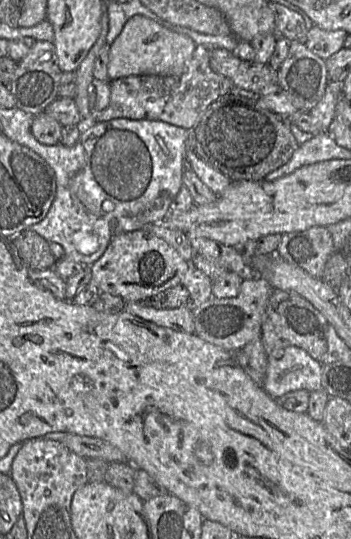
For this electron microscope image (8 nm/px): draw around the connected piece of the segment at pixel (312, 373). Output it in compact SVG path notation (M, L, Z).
M288 346L283 350L280 358L267 356L267 369L263 381L263 388L275 399L288 392L301 389L316 392L322 389L322 369L323 363L312 358L304 349L296 346Z

